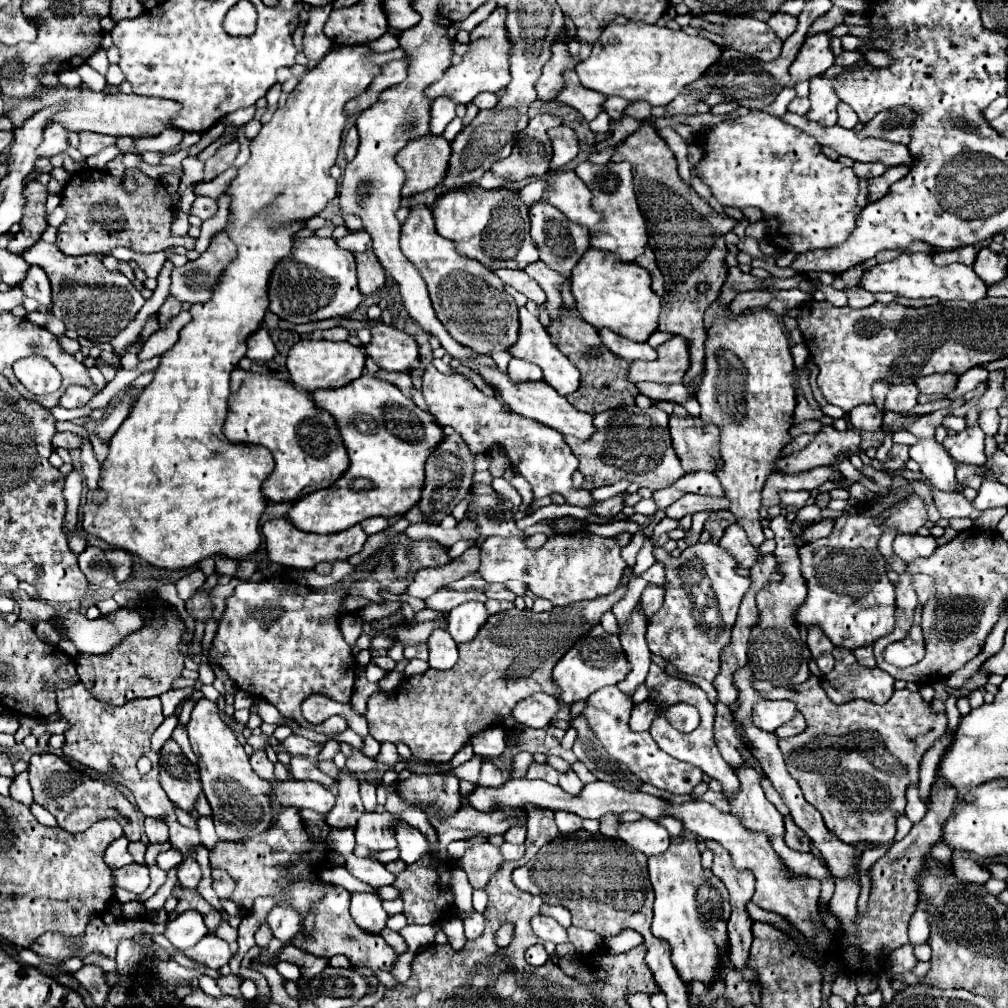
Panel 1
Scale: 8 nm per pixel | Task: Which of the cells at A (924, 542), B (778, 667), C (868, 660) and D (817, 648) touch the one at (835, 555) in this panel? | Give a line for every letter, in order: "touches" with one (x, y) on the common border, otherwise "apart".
A: touches (906, 533)
B: touches (806, 587)
C: touches (862, 647)
D: touches (823, 633)

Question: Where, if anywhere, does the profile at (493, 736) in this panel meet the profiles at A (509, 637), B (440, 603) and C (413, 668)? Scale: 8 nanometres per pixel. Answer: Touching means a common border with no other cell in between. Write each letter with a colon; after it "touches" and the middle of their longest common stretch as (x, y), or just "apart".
A: touches (483, 731)
B: apart
C: apart

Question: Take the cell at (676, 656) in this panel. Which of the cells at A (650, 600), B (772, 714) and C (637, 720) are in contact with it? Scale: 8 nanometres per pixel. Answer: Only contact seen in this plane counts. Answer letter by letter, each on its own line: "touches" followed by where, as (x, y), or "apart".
A: touches (661, 604)
B: apart
C: apart

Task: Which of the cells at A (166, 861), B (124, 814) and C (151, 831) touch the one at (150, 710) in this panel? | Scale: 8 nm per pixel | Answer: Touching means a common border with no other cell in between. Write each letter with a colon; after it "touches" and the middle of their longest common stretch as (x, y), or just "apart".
A: touches (181, 855)
B: touches (113, 782)
C: touches (164, 822)

